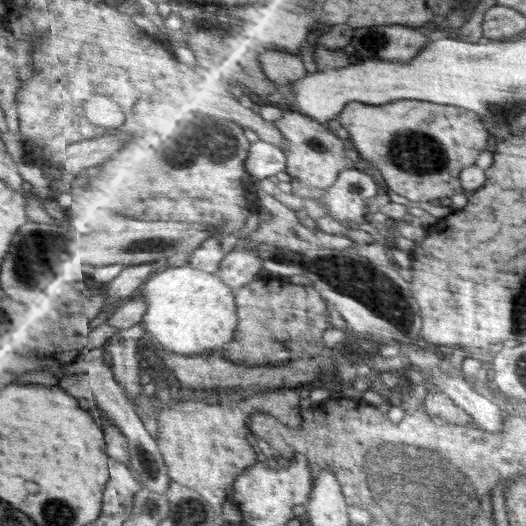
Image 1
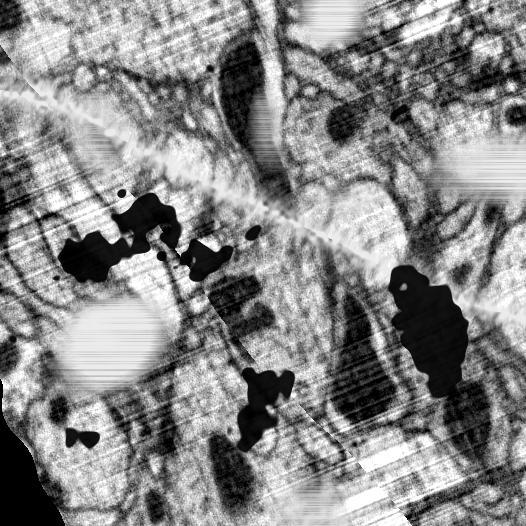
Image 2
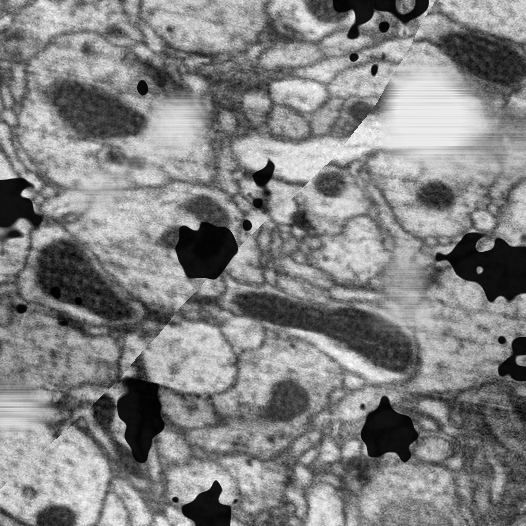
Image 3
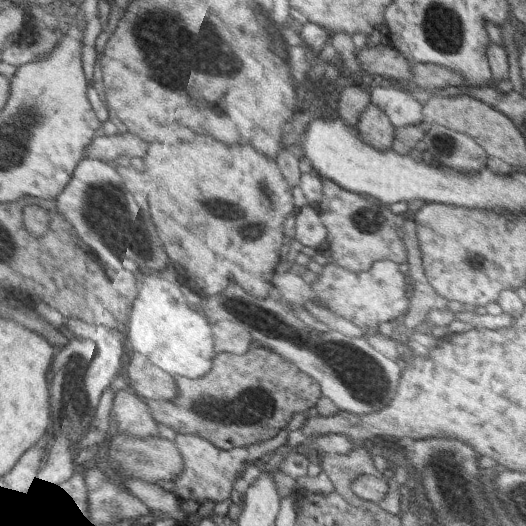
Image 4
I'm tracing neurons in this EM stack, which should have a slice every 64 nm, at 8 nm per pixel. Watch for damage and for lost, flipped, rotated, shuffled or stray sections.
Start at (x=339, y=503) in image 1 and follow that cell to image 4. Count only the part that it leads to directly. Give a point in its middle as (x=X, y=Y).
(x=257, y=525)

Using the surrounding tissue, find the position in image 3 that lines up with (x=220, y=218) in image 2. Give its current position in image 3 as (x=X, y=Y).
(x=299, y=238)

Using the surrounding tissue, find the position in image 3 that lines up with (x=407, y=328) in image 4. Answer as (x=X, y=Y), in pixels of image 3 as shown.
(x=398, y=278)

